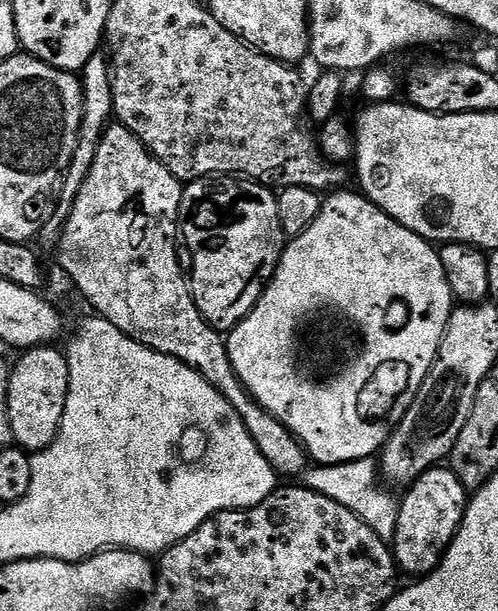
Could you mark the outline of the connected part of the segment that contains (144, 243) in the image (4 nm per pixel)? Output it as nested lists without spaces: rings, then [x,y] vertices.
[[[119,122],[109,123],[94,154],[90,174],[86,174],[86,182],[82,182],[82,190],[78,190],[78,198],[60,231],[60,239],[54,245],[56,260],[60,263],[61,270],[76,283],[77,290],[88,299],[95,315],[110,321],[131,340],[136,340],[158,354],[166,354],[200,373],[201,378],[217,388],[239,414],[262,458],[276,472],[277,477],[299,477],[306,468],[306,456],[301,445],[267,412],[263,412],[253,403],[248,393],[240,387],[228,361],[228,352],[221,333],[204,323],[195,307],[186,303],[185,293],[184,296],[180,293],[180,284],[172,273],[171,262],[168,261],[168,235],[171,232],[173,235],[174,225],[178,220],[181,191],[181,181],[175,180],[152,157],[151,152],[134,133],[123,128]]]

